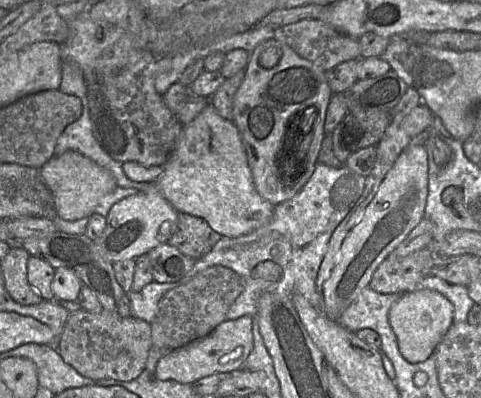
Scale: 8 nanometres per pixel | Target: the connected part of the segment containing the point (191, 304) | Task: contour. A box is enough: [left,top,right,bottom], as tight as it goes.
[145,265,244,375]

